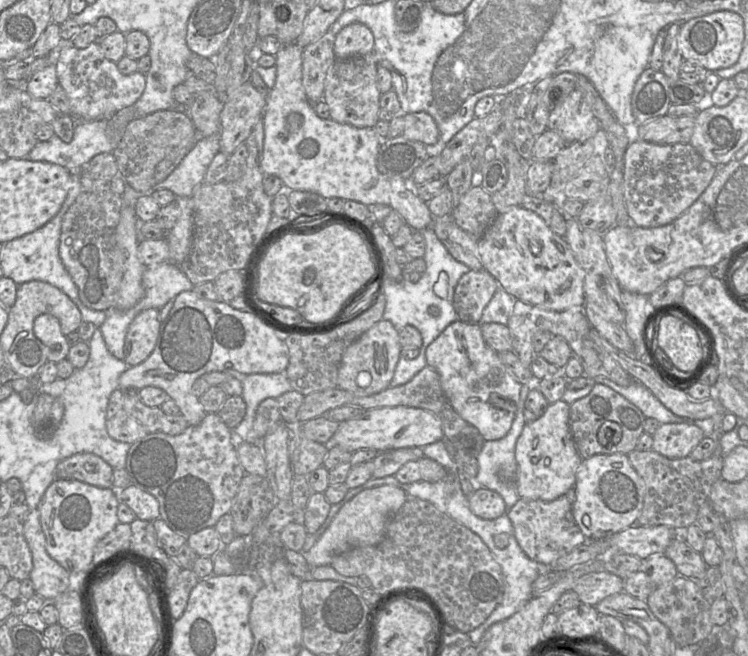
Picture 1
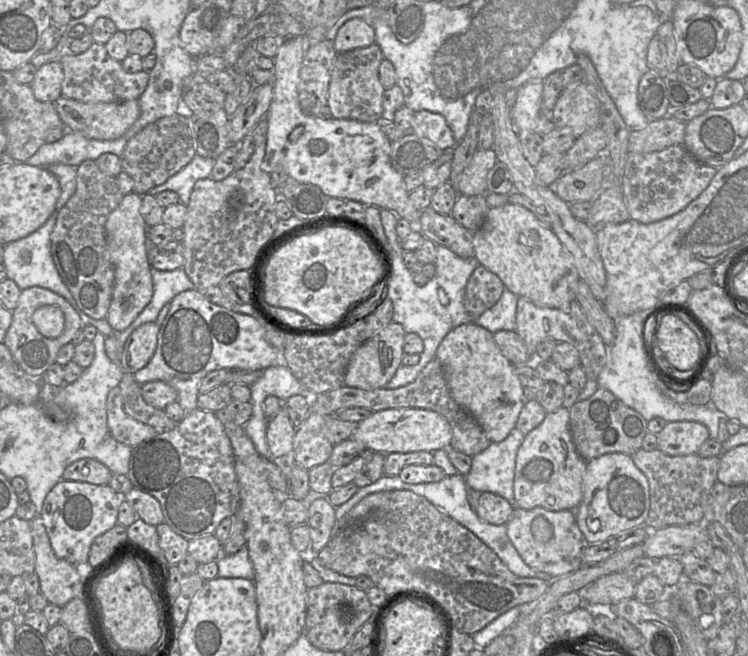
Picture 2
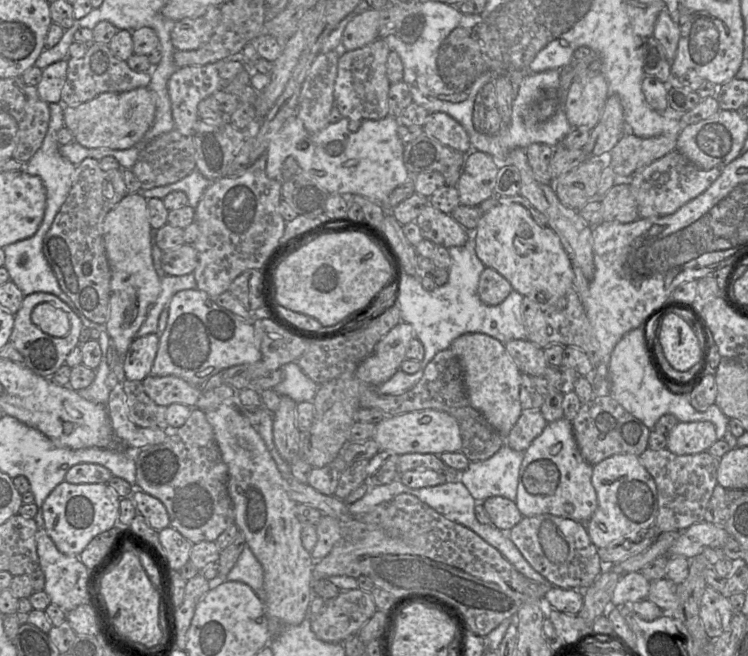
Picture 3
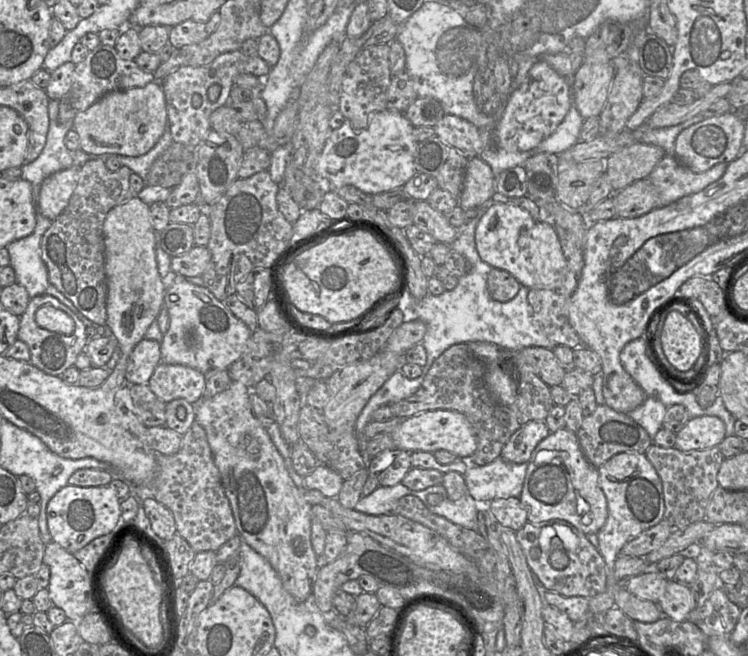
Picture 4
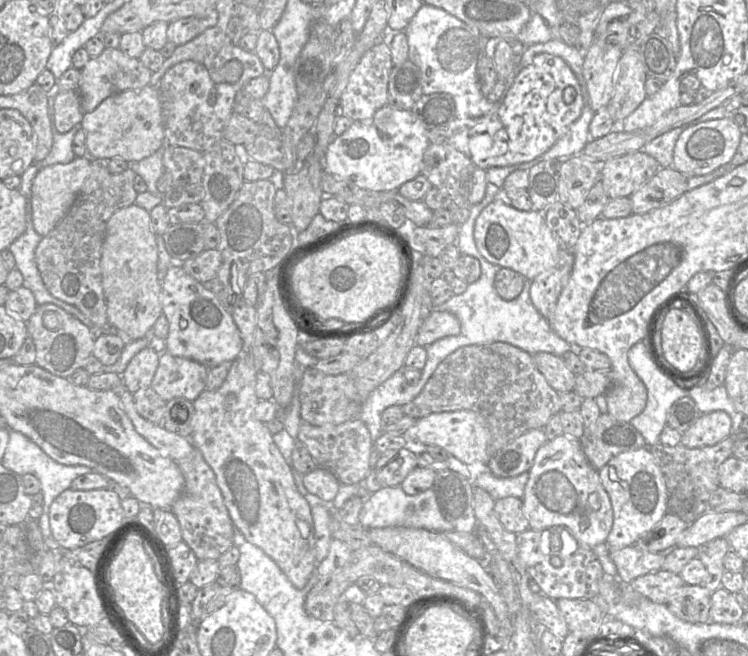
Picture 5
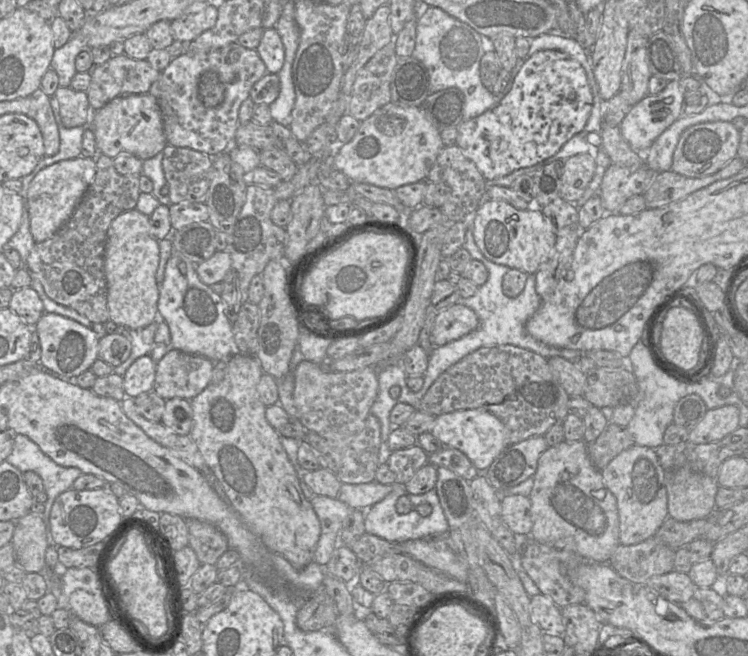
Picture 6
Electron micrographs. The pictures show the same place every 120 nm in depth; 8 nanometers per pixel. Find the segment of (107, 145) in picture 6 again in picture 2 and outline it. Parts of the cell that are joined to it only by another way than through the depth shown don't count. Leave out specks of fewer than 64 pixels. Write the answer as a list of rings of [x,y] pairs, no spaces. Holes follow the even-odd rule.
[[[60,96],[54,104],[67,131],[77,132],[86,138],[101,141],[120,138],[140,116],[140,107],[136,99],[109,103],[84,103]]]

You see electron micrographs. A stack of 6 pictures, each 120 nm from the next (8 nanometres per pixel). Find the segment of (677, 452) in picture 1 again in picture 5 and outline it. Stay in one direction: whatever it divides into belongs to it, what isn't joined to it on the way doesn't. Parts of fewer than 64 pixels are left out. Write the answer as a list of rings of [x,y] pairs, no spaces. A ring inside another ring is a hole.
[[[725,411],[702,414],[682,433],[681,442],[687,448],[713,446],[731,435],[732,421]]]

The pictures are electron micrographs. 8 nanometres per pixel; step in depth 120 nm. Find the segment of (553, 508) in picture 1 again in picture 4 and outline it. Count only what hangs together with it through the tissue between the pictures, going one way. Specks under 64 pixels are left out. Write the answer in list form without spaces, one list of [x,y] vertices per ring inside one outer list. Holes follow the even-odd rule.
[[[548,521],[541,524],[527,522],[516,532],[516,539],[526,558],[531,572],[541,581],[546,591],[554,591],[563,596],[583,596],[592,598],[607,588],[606,564],[587,536],[565,521]],[[558,536],[564,550],[550,553],[551,541]]]

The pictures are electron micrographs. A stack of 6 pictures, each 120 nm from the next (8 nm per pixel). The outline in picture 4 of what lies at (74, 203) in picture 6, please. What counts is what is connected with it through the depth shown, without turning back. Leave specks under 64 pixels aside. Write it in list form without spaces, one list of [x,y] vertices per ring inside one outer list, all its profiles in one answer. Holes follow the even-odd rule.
[[[81,165],[58,171],[43,181],[39,195],[39,210],[43,216],[55,220],[67,207],[77,186]]]

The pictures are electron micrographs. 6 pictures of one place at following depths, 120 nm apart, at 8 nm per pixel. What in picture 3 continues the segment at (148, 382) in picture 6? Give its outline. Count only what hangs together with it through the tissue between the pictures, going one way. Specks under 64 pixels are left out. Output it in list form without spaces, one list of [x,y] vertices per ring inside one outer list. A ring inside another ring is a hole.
[[[158,333],[135,337],[124,356],[124,372],[127,380],[143,381],[152,369],[158,347]]]

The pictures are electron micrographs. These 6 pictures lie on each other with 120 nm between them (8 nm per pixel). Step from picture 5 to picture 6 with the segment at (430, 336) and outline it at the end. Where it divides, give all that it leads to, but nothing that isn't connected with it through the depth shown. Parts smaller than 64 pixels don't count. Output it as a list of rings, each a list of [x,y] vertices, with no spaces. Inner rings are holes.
[[[456,303],[443,310],[437,310],[432,344],[438,347],[458,340],[474,331],[478,324],[476,313],[463,304]]]

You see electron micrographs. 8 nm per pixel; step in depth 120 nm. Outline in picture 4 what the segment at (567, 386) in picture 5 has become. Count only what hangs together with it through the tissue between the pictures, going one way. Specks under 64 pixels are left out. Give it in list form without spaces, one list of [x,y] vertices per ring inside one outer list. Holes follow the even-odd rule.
[[[527,347],[520,351],[520,355],[549,387],[561,385],[566,370],[558,362],[553,349]]]

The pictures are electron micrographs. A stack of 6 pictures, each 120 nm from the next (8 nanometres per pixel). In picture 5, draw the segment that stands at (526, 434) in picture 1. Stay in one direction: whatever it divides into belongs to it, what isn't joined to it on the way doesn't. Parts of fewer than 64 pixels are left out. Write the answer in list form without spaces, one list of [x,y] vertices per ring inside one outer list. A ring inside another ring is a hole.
[[[563,434],[548,440],[535,455],[522,499],[530,529],[566,528],[589,548],[606,543],[613,510],[598,471],[585,457],[579,439]]]

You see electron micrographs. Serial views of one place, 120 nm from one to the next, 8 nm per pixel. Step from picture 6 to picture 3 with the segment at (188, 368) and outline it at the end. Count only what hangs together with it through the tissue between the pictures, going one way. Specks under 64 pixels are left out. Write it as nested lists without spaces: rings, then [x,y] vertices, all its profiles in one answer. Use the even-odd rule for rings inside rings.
[[[151,376],[143,381],[146,394],[160,406],[168,407],[178,403],[195,408],[202,393],[201,388],[190,385],[176,376]]]

